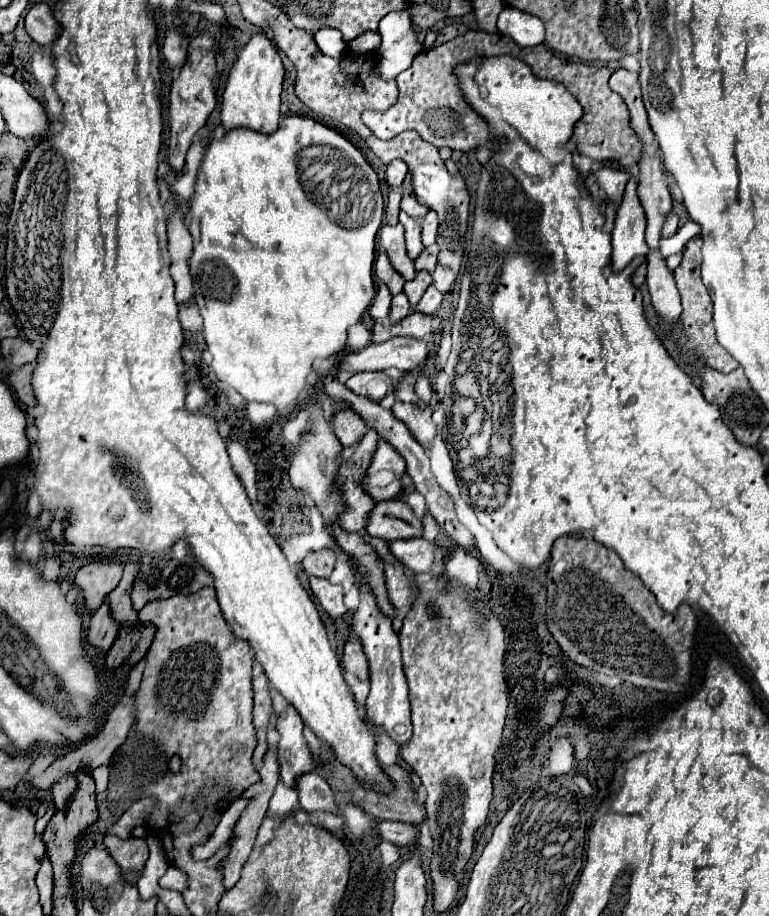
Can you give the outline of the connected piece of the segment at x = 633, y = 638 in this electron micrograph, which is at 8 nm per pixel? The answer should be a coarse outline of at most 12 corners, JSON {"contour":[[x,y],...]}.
{"contour":[[552,546],[546,624],[576,664],[690,682],[696,616],[610,548]]}

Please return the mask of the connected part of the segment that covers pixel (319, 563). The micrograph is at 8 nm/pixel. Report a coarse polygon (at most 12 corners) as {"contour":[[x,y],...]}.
{"contour":[[332,548],[310,552],[304,558],[308,576],[328,578],[336,564]]}

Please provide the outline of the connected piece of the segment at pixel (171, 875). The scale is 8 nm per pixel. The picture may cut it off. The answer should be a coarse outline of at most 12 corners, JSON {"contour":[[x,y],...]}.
{"contour":[[170,866],[160,878],[160,886],[182,892],[186,876]]}

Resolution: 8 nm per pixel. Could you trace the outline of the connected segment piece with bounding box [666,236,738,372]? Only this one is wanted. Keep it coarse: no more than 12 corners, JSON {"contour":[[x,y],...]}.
{"contour":[[702,238],[674,270],[684,312],[668,324],[684,358],[718,372],[738,362],[716,340],[712,300],[700,278]]}

